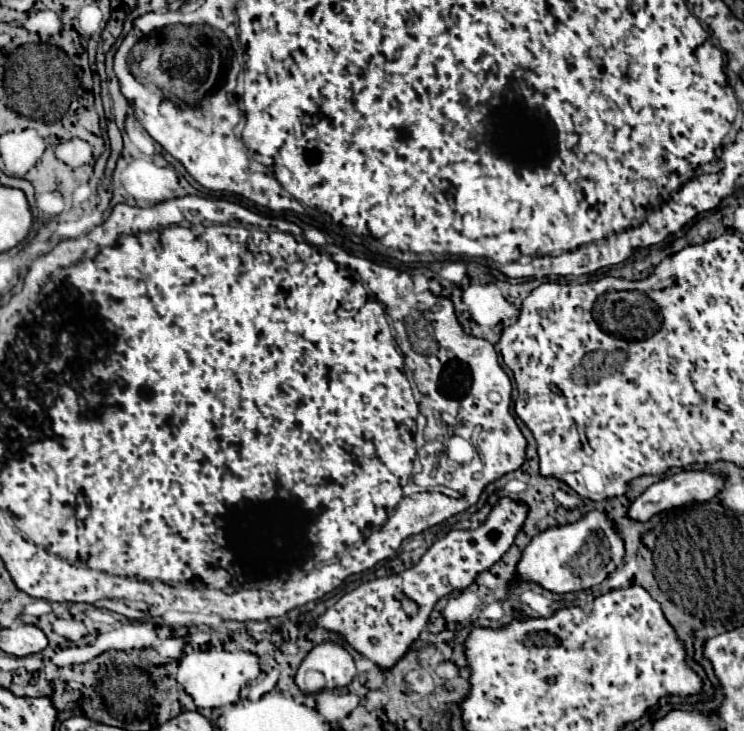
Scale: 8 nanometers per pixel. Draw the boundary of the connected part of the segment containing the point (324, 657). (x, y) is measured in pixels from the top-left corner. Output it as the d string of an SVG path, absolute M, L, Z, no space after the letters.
M326 641L306 655L296 673L296 683L304 693L316 693L346 687L354 677L356 665L352 655L342 645Z

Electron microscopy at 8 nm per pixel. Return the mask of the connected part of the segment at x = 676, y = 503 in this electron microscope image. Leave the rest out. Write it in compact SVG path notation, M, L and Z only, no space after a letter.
M682 471L682 473L676 473L676 475L668 477L668 479L658 481L650 489L646 489L632 503L630 517L644 523L650 517L658 515L660 511L666 511L666 509L672 509L672 507L680 507L680 505L690 503L690 501L708 501L708 499L716 497L724 489L724 483L726 483L726 475L722 475L722 473L708 473L708 471Z

